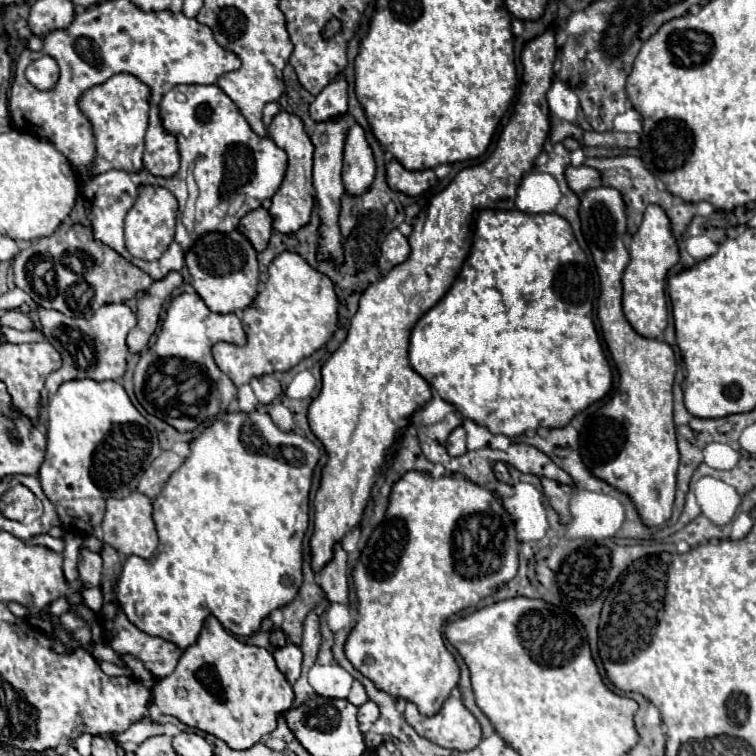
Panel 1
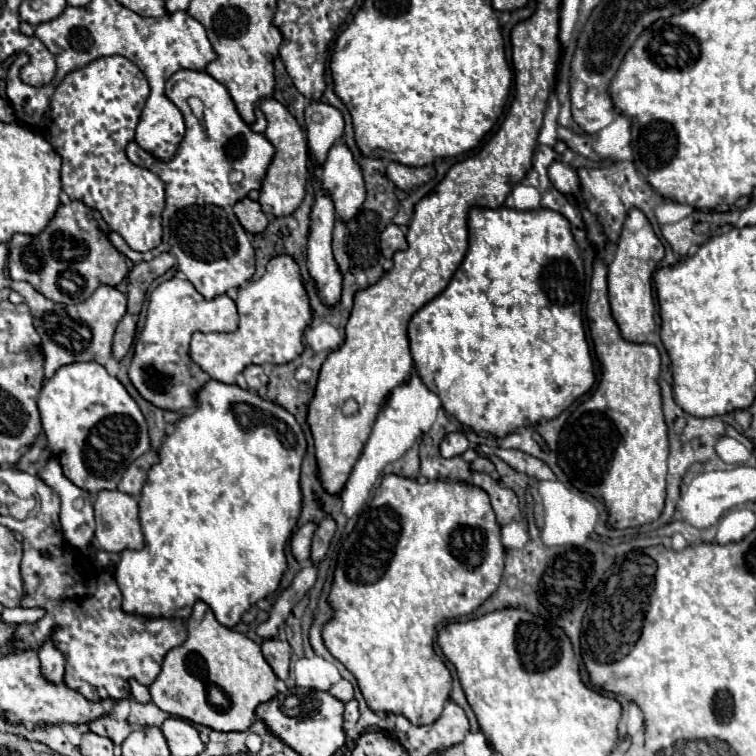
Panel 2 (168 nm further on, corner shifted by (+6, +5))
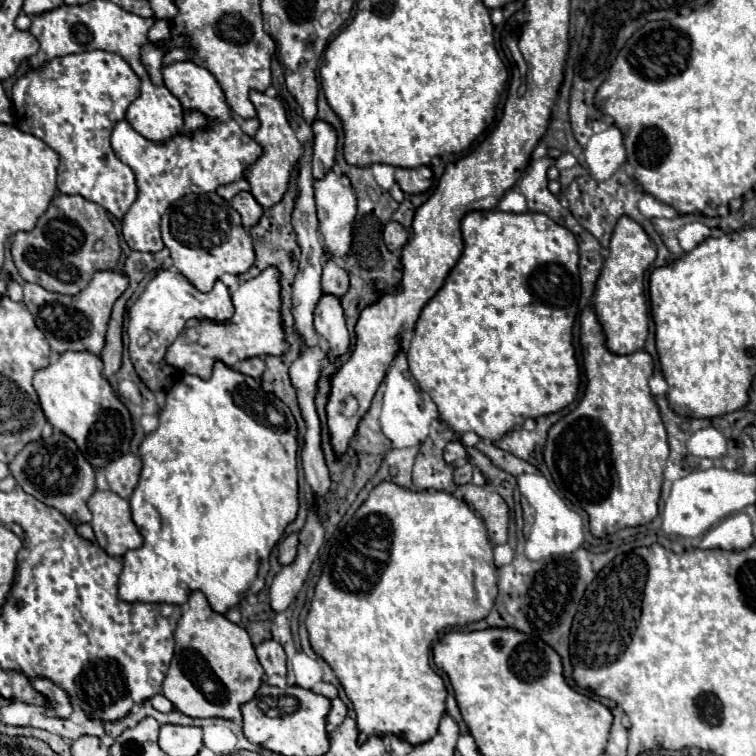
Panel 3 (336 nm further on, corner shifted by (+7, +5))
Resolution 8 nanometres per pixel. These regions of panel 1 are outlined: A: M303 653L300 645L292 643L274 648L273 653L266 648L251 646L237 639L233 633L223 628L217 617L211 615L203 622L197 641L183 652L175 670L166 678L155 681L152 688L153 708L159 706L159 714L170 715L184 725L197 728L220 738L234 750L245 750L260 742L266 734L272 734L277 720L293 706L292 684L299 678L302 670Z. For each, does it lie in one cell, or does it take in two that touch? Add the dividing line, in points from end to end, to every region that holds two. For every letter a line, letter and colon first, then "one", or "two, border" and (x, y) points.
A: two, border (272, 653), (276, 667), (291, 685)

